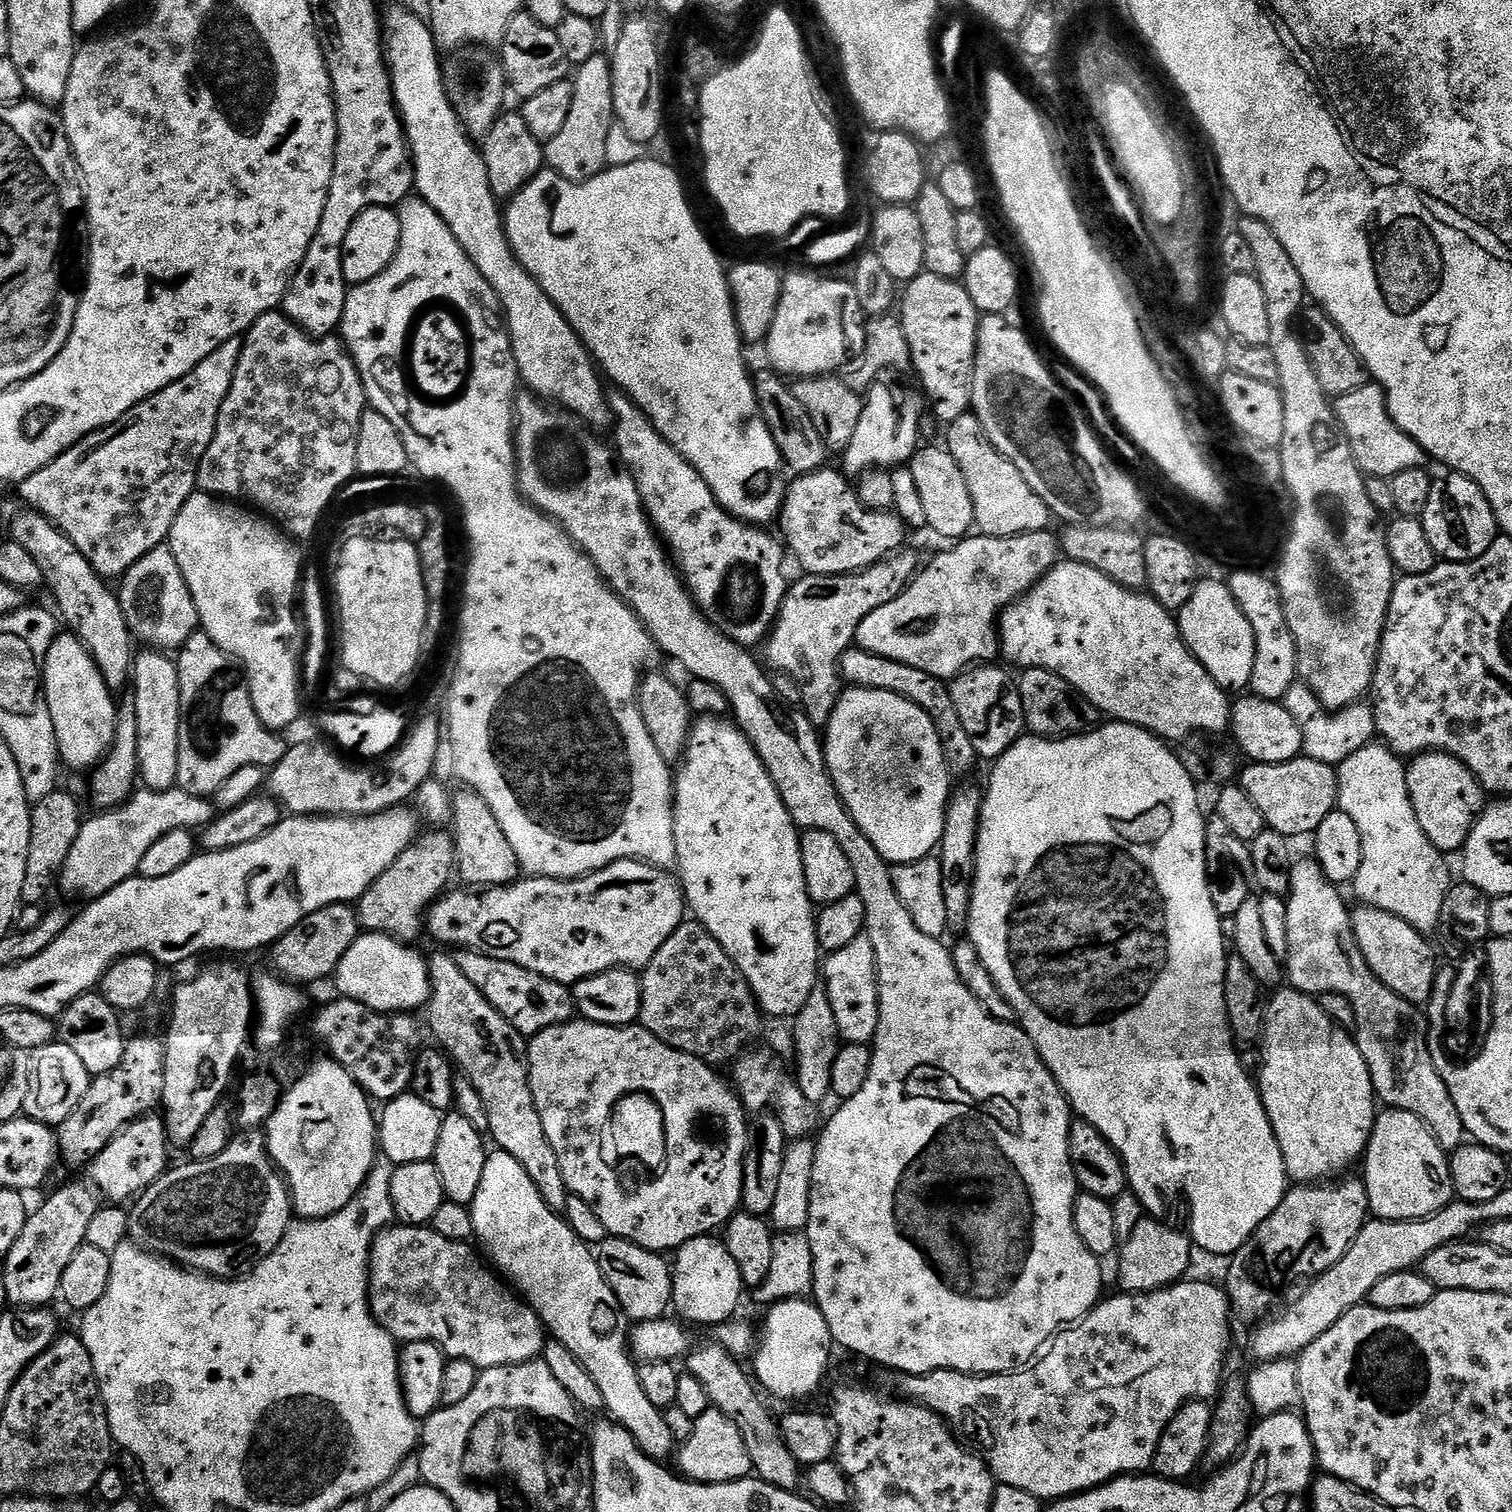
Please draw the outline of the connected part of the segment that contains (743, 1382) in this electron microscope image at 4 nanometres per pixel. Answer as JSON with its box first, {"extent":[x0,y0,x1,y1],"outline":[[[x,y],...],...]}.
{"extent":[686,1342,802,1489],"outline":[[[709,1342],[691,1349],[686,1357],[687,1375],[698,1378],[706,1390],[711,1407],[717,1412],[726,1414],[734,1426],[738,1426],[738,1434],[742,1434],[742,1442],[746,1446],[746,1454],[750,1454],[752,1472],[759,1479],[766,1481],[775,1488],[795,1489],[796,1483],[801,1483],[802,1466],[790,1454],[786,1442],[780,1433],[777,1417],[768,1413],[766,1405],[760,1401],[761,1393],[754,1383],[753,1377],[744,1373],[739,1359],[731,1356],[721,1344]]]}

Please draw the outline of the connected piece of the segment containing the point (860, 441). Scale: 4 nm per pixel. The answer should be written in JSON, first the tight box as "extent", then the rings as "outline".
{"extent":[842,382,921,478],"outline":[[[876,382],[867,389],[863,397],[864,409],[862,418],[858,418],[858,426],[854,430],[854,438],[850,438],[850,446],[842,454],[842,471],[849,478],[859,478],[872,469],[891,470],[897,466],[904,466],[912,459],[916,449],[921,447],[920,440],[920,400],[912,392],[903,392],[900,388],[887,388],[886,385]]]}

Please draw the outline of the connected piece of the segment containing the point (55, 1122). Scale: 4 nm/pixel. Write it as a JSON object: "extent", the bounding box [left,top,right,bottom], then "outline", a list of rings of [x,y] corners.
{"extent":[24,1042,92,1126],"outline":[[[53,1042],[42,1046],[38,1051],[31,1053],[28,1070],[28,1093],[24,1103],[24,1112],[27,1119],[37,1120],[49,1126],[59,1126],[64,1119],[82,1102],[82,1094],[86,1094],[92,1085],[86,1066],[70,1046]]]}

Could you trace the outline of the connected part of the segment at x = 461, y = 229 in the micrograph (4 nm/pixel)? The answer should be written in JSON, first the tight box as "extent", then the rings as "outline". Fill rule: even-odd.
{"extent":[382,8,610,430],"outline":[[[392,8],[383,13],[382,16],[382,31],[384,33],[384,59],[388,62],[388,73],[392,79],[392,93],[396,98],[396,108],[400,111],[400,121],[404,124],[404,134],[408,137],[408,149],[412,152],[412,170],[414,173],[414,188],[420,199],[427,202],[434,211],[442,218],[442,222],[446,222],[446,226],[450,226],[450,230],[454,234],[454,238],[458,238],[458,242],[462,246],[462,250],[466,250],[466,254],[470,258],[470,262],[474,262],[474,266],[478,266],[480,273],[486,278],[486,282],[490,282],[490,286],[496,291],[496,297],[500,300],[502,315],[506,321],[508,329],[508,337],[512,339],[512,353],[516,359],[516,368],[520,372],[520,379],[526,385],[529,384],[531,391],[539,396],[545,402],[551,402],[553,405],[565,408],[567,412],[573,412],[575,416],[579,416],[585,424],[596,430],[604,430],[600,428],[609,427],[610,424],[610,409],[608,407],[608,396],[604,388],[600,385],[602,381],[601,373],[598,371],[597,365],[594,363],[591,356],[588,354],[584,343],[578,339],[575,330],[566,322],[566,318],[554,306],[554,302],[542,290],[542,286],[538,286],[538,282],[530,273],[524,269],[518,262],[518,258],[514,254],[514,250],[508,241],[508,235],[504,233],[504,217],[502,215],[501,205],[495,194],[491,192],[490,178],[487,177],[486,162],[483,160],[483,154],[479,147],[472,145],[469,129],[465,128],[460,116],[454,110],[454,106],[448,97],[448,91],[444,89],[444,69],[442,67],[442,52],[436,47],[436,39],[432,36],[432,30],[429,21],[423,15],[415,16],[412,12],[407,12],[404,8]]]}

